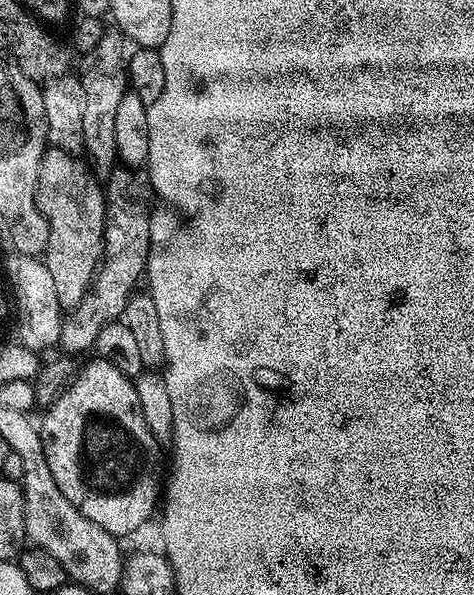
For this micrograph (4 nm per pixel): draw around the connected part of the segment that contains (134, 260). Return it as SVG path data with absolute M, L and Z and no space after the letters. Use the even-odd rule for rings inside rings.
M140 220L140 252L136 248L136 228L124 228L124 226L107 226L104 228L102 237L102 260L95 274L93 282L90 283L88 293L65 315L63 325L66 328L66 345L74 354L81 353L81 350L90 350L94 345L96 336L100 336L100 328L104 324L119 319L126 307L126 300L135 293L134 284L145 275L146 261L150 255L150 220ZM124 246L126 246L126 258L124 258Z

